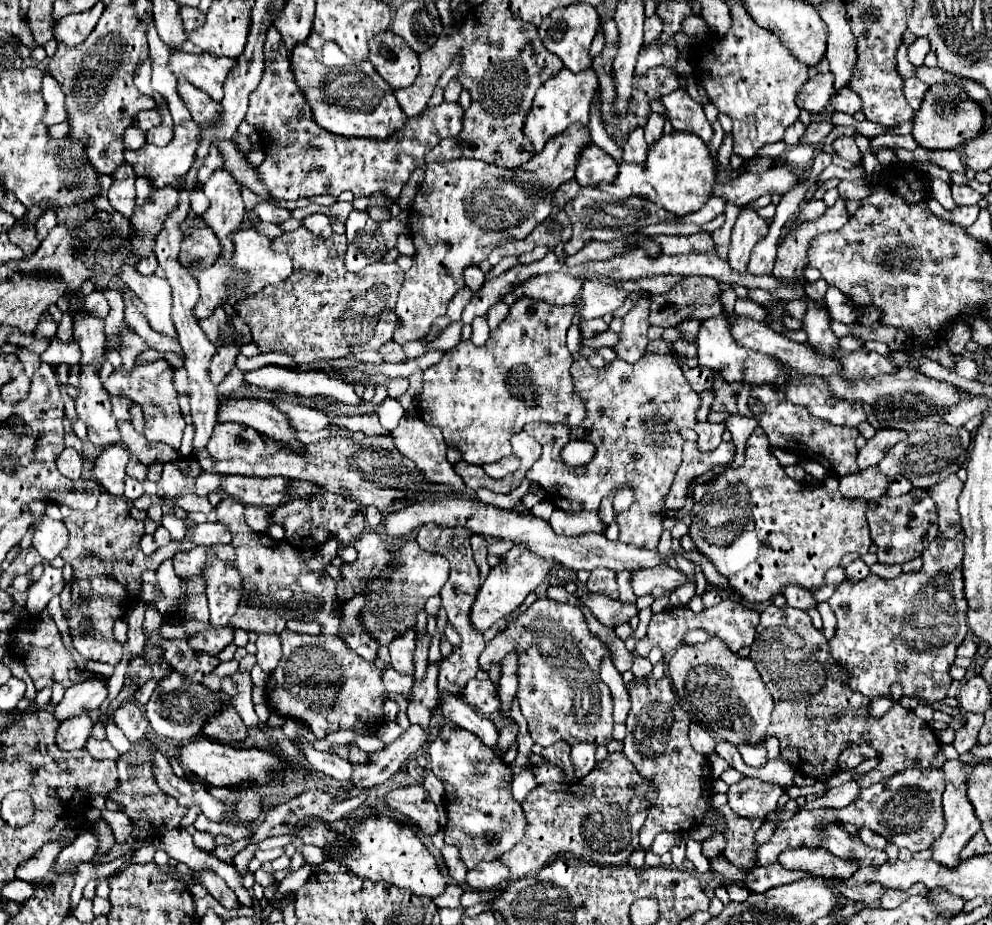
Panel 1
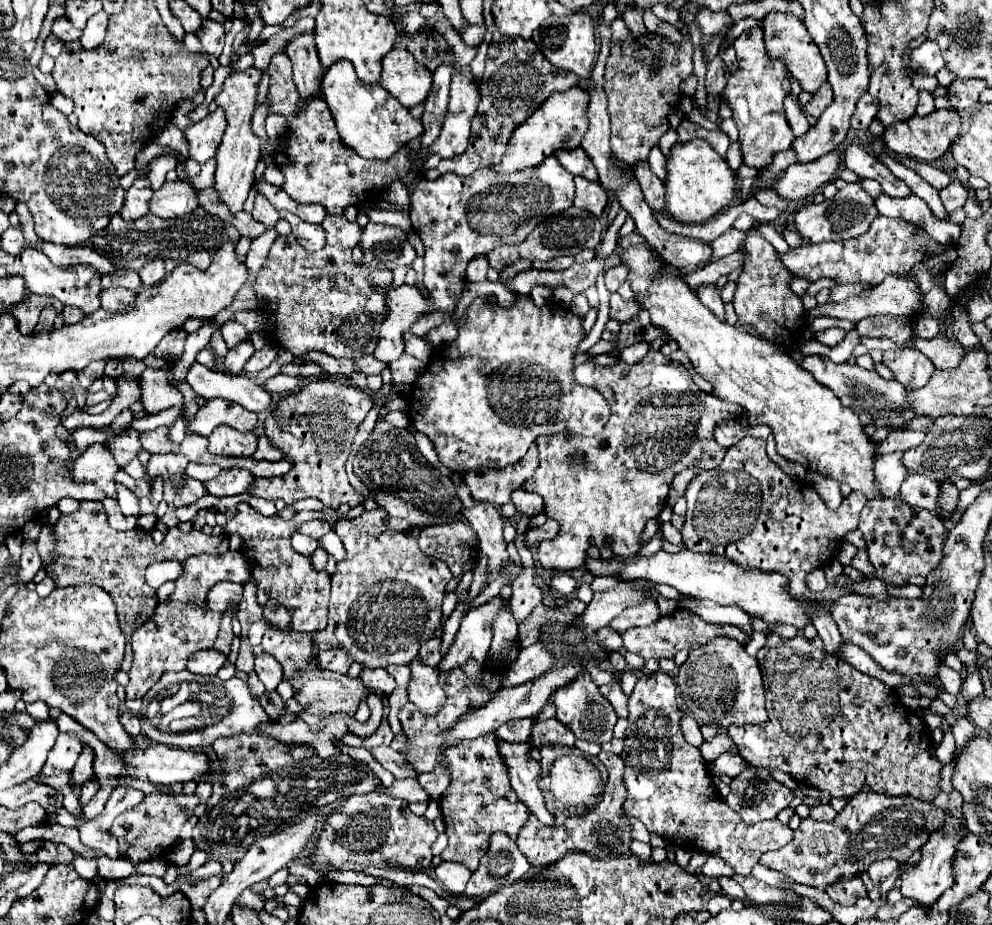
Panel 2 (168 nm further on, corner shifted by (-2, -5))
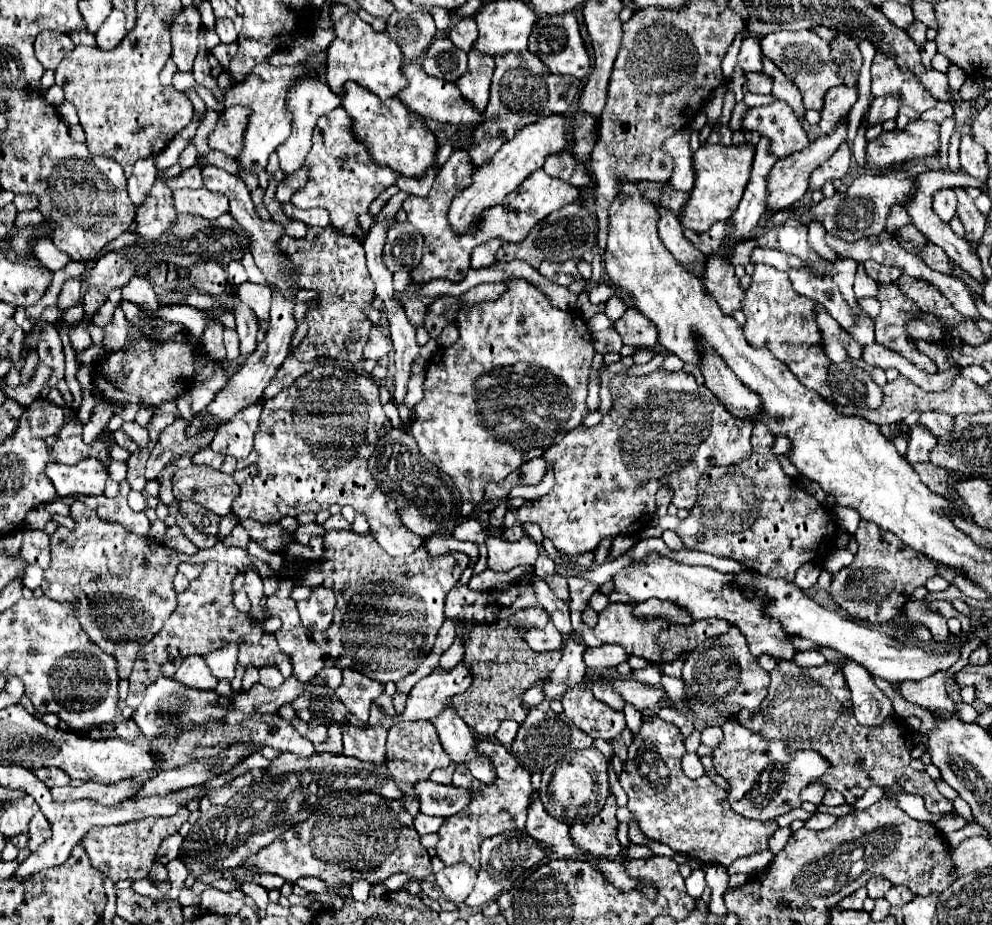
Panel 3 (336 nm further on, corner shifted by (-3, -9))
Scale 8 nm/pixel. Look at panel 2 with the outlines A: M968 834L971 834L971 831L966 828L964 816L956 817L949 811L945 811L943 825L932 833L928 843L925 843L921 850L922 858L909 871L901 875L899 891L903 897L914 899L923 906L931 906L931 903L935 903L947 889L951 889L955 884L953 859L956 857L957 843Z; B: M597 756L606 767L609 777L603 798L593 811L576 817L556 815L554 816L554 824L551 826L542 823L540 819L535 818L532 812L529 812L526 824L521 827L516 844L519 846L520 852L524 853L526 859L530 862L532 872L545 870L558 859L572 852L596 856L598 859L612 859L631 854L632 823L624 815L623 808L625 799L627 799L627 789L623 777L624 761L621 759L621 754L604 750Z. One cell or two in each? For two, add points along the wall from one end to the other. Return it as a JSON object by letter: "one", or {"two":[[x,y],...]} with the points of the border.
{"A":"one","B":"one"}

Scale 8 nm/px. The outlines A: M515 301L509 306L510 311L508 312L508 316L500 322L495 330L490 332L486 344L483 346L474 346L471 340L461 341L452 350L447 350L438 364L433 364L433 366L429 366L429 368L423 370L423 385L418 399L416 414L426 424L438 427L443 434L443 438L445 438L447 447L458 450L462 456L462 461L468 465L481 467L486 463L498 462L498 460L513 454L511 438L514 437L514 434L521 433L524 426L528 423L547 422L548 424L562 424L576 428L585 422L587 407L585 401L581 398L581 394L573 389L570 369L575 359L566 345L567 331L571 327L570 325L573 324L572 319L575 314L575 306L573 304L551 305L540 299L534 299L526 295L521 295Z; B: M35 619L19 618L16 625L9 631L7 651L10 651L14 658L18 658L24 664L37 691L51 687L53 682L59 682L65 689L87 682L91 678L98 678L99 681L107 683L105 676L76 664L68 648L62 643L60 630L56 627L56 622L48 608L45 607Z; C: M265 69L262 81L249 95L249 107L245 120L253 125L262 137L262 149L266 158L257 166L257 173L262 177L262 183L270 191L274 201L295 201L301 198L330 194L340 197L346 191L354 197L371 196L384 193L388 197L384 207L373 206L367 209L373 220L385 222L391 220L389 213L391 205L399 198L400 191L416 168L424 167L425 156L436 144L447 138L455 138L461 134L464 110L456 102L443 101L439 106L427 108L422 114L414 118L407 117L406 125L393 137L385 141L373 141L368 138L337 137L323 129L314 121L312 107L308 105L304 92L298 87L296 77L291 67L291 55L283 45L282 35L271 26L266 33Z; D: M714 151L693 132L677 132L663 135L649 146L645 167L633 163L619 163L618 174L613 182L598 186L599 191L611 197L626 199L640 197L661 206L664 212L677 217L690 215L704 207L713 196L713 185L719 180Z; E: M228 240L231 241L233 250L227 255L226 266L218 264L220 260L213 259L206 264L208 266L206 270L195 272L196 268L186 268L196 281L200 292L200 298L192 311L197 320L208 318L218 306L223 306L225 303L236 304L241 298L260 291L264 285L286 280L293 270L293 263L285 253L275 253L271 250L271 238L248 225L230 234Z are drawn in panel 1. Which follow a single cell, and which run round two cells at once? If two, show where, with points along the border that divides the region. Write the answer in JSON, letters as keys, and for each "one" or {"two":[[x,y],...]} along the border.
{"A":"one","B":"one","C":"one","D":"one","E":"one"}

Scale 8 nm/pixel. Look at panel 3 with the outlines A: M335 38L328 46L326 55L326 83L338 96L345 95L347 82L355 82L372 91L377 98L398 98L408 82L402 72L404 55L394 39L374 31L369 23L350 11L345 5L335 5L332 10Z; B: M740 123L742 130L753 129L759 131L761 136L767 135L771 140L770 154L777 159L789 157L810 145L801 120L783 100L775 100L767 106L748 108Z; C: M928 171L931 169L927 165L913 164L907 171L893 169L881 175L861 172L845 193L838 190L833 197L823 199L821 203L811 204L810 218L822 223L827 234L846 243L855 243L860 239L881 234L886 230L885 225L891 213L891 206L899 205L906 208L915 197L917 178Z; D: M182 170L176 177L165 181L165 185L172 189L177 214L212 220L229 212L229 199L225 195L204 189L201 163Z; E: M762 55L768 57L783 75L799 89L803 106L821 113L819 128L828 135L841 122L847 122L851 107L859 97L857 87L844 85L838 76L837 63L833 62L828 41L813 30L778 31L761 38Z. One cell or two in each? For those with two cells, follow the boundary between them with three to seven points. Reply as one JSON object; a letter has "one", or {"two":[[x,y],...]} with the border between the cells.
{"A":"one","B":"one","C":"one","D":{"two":[[203,188],[183,187],[172,191]]},"E":{"two":[[843,85],[833,86],[824,95],[820,112]]}}

